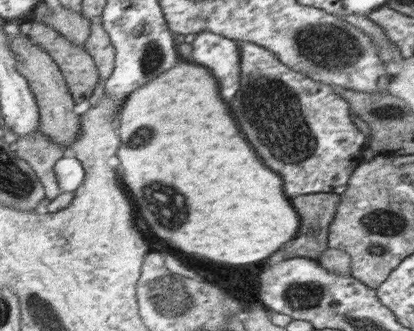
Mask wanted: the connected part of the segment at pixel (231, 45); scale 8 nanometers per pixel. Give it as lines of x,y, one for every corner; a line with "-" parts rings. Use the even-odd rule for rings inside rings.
201,31
197,33
197,37
193,41
191,58
195,63
207,66
209,70
213,70
213,74
217,74
217,78
221,78
221,90
225,90
225,100
235,98
241,79
241,46
239,46
239,41
225,38
213,31

